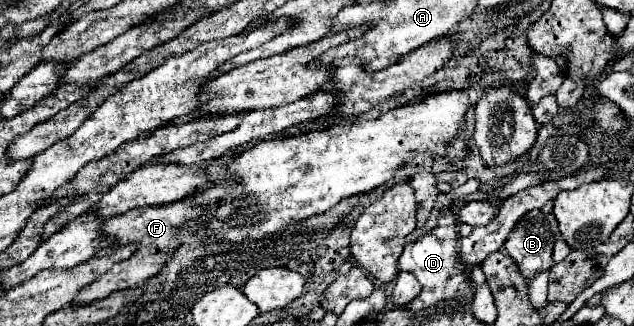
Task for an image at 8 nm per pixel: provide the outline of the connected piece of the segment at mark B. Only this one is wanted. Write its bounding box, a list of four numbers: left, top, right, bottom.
[505,211,561,279]

